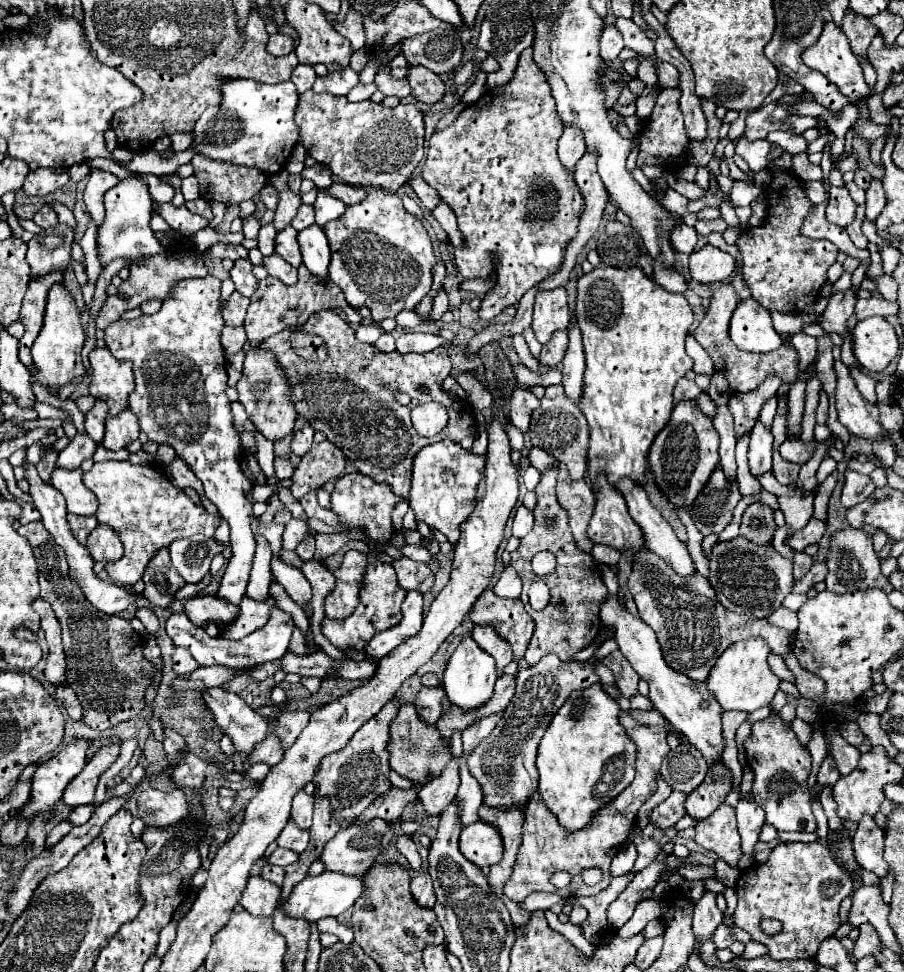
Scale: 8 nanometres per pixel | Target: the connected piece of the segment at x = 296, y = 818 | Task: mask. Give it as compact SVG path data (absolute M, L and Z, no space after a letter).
M299 791L293 797L293 807L291 807L291 821L299 829L309 829L311 827L311 811L313 811L313 795L307 795L305 791Z

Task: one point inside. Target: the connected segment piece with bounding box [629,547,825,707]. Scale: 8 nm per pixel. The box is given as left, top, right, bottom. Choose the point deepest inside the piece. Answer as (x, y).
(693, 628)

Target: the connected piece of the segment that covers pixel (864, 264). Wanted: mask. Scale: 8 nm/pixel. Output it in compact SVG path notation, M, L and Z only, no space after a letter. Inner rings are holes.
M869 259L862 261L860 266L852 274L852 287L854 291L858 291L862 280L865 278L866 269L870 266Z

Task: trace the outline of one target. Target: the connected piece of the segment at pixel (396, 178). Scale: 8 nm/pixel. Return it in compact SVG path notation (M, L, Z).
M307 91L299 97L299 109L295 113L295 121L301 127L301 139L311 157L315 157L321 165L329 167L333 175L337 175L343 183L361 187L361 189L385 189L389 193L399 191L417 169L423 159L423 113L415 103L397 105L393 109L377 105L373 101L351 103L347 97L335 97L329 93L313 93Z

